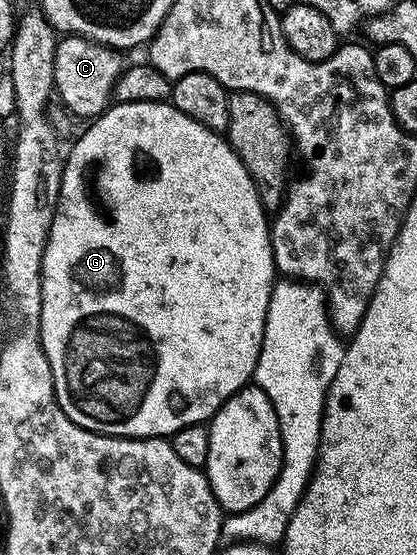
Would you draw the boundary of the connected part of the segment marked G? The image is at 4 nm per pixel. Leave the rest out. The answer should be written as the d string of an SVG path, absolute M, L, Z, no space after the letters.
M167 101L167 102L130 102L130 103L122 103L122 102L119 102L119 103L117 103L117 104L114 104L114 105L111 105L111 106L110 106L110 107L109 107L109 109L107 109L107 110L106 110L106 111L105 111L105 112L103 112L103 113L101 113L101 114L99 114L99 115L98 115L98 117L97 117L97 118L95 118L95 119L93 119L93 121L91 121L91 122L90 122L90 123L89 123L89 125L87 125L87 126L90 126L90 127L88 127L88 128L87 128L87 130L86 130L86 131L84 131L84 129L83 129L83 130L82 130L82 131L81 131L81 133L79 133L79 134L78 134L78 135L77 135L77 137L75 137L75 138L74 138L74 140L73 140L73 142L72 142L72 145L71 145L71 146L70 146L70 147L72 147L72 148L71 148L71 150L70 150L70 154L69 154L69 150L68 150L68 153L67 153L67 154L66 154L66 155L65 155L65 158L64 158L64 165L63 165L63 167L62 167L62 189L61 189L61 190L59 190L59 192L58 192L58 211L57 211L57 212L56 212L56 213L54 213L54 223L53 223L53 224L52 224L52 228L51 228L51 229L50 229L50 239L48 239L48 240L47 240L47 242L46 242L46 251L45 251L45 252L44 252L44 260L43 260L43 261L42 261L42 347L43 347L43 348L44 348L44 352L45 352L45 353L46 353L46 355L47 355L47 356L48 356L48 364L49 364L49 365L50 365L50 367L51 367L51 368L52 368L52 376L53 376L53 377L54 377L54 398L55 398L55 400L56 400L56 401L57 401L57 402L58 402L58 406L59 406L59 408L60 408L60 409L62 409L62 410L63 410L63 412L65 412L65 414L66 414L66 415L68 415L68 417L69 417L69 418L70 418L70 419L71 419L71 420L73 420L73 422L75 422L75 423L76 423L76 424L80 424L80 428L84 428L84 429L85 429L85 430L91 430L91 432L92 432L92 433L93 433L93 434L111 434L111 435L112 435L112 436L113 436L113 437L114 437L114 438L166 438L166 437L167 437L167 436L169 436L169 435L172 435L172 434L174 434L174 433L175 433L175 432L176 432L176 431L177 431L177 430L179 430L179 429L180 429L180 428L184 428L184 427L185 427L185 426L187 426L187 425L188 425L188 424L196 424L196 423L197 423L197 422L200 422L200 423L205 423L205 422L206 422L206 421L207 421L207 420L209 420L209 419L211 419L211 418L213 418L213 416L214 416L214 414L215 414L215 412L216 412L216 411L218 411L218 409L219 409L219 408L220 408L220 407L221 407L221 406L223 406L223 404L224 404L224 403L226 403L226 401L227 401L227 400L228 400L228 399L230 399L230 398L231 398L231 396L232 396L232 395L233 395L233 394L234 394L234 393L236 393L236 392L237 392L237 391L238 391L238 390L240 390L240 389L242 389L242 387L243 387L243 386L245 386L245 385L247 385L247 383L249 383L249 382L250 382L250 381L251 381L251 379L253 379L253 377L254 377L254 369L255 369L255 368L256 368L256 364L257 364L257 363L258 363L258 357L259 357L259 356L260 356L260 348L261 348L261 347L262 347L262 341L263 341L263 340L264 340L264 328L265 328L265 327L266 327L266 313L267 313L267 312L268 312L268 304L269 304L269 303L270 303L270 288L271 288L271 286L273 286L273 285L274 285L274 283L275 283L275 281L276 281L276 271L275 271L275 269L274 269L274 257L273 257L273 256L272 256L272 244L271 244L271 243L270 243L270 222L269 222L269 221L268 221L268 211L267 211L267 209L266 209L266 207L265 207L265 206L263 206L263 205L262 205L262 201L261 201L261 200L260 200L260 196L259 196L259 195L258 195L258 190L257 190L257 188L256 188L256 187L254 187L254 181L253 181L253 180L252 180L252 176L251 176L251 175L250 175L250 173L249 173L249 172L248 172L248 168L244 168L244 164L243 164L243 163L242 163L242 161L241 161L241 160L240 160L240 156L239 156L239 155L238 155L238 153L237 153L237 152L235 152L235 151L234 151L234 150L233 150L233 148L232 148L232 147L231 147L231 146L230 146L230 144L229 144L229 141L227 141L227 139L226 139L226 138L225 138L225 137L223 137L223 135L222 135L222 134L221 134L221 133L219 133L219 131L217 131L217 130L209 130L209 129L208 129L208 128L204 128L204 124L200 124L200 123L199 123L199 122L197 122L197 121L196 121L196 120L192 120L192 116L184 116L184 112L180 112L180 111L179 111L179 110L177 110L177 108L176 108L176 107L175 107L175 106L174 106L174 105L171 105L171 103L170 103L170 102L169 102L169 101Z

